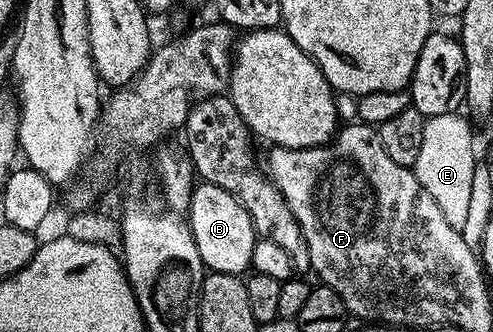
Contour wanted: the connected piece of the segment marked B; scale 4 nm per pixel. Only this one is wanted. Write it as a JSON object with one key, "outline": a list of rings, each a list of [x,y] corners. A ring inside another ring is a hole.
{"outline":[[[210,181],[194,184],[187,220],[195,247],[199,247],[199,259],[203,259],[206,270],[241,275],[250,268],[251,251],[255,251],[259,238],[251,223],[251,215],[247,215],[243,203],[239,203],[231,191],[223,191],[223,187],[215,187]]]}

